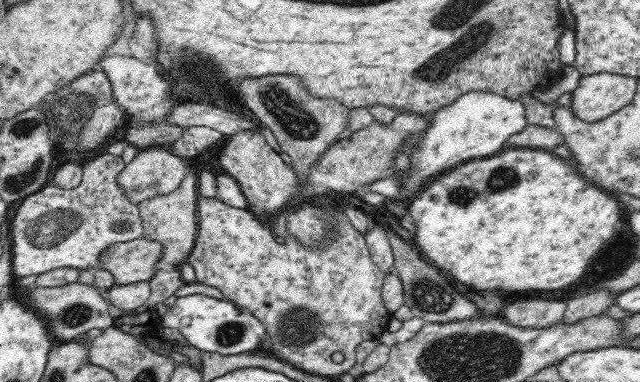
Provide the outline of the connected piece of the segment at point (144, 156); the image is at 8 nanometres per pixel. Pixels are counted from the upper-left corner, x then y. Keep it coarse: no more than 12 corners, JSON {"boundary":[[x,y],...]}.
{"boundary":[[140,149],[116,177],[129,203],[181,187],[189,161]]}

